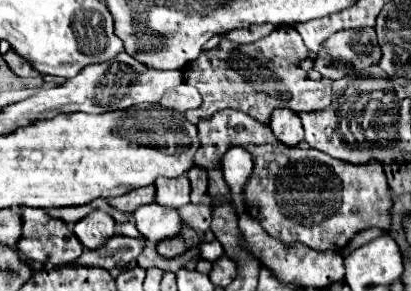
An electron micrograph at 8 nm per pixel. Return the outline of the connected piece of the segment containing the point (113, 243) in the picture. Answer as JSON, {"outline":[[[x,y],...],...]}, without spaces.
{"outline":[[[115,235],[111,237],[111,241],[107,241],[107,245],[103,245],[103,249],[97,249],[95,253],[83,251],[79,261],[75,263],[77,265],[95,265],[95,267],[103,267],[111,271],[115,267],[125,267],[127,261],[131,261],[131,257],[139,255],[139,249],[143,249],[143,245],[145,245],[143,239]]]}

